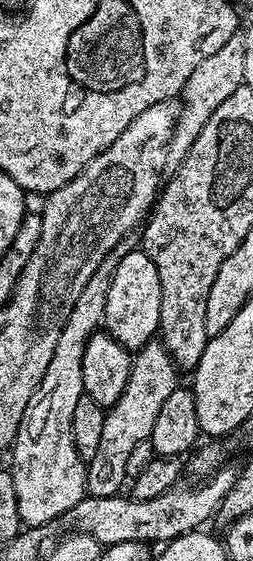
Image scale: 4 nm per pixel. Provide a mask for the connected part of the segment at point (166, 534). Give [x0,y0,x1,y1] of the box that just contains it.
[56,467,237,545]

